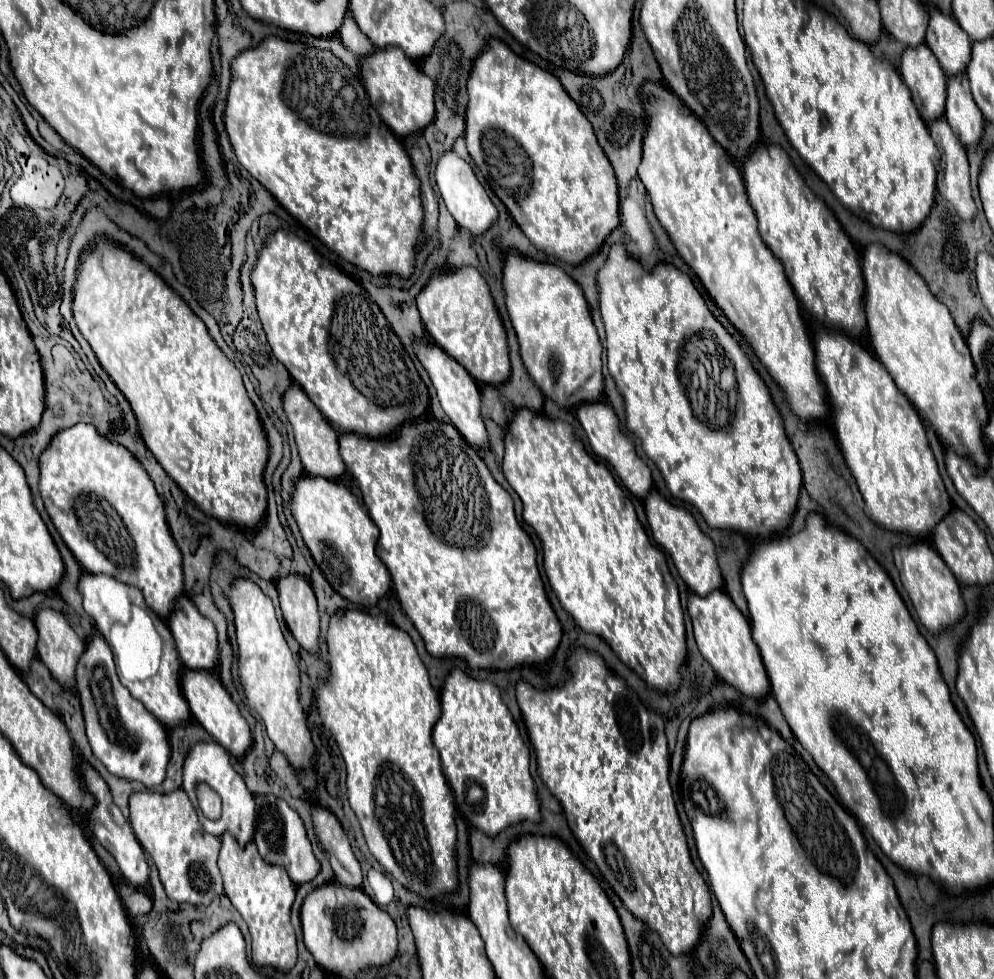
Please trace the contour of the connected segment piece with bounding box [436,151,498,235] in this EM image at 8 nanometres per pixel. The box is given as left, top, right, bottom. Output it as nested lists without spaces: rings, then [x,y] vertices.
[[[448,151],[448,153],[444,153],[444,157],[440,157],[440,161],[436,165],[436,185],[438,185],[438,191],[444,199],[450,215],[456,219],[456,223],[460,227],[468,229],[472,235],[482,235],[496,223],[498,211],[494,207],[494,203],[490,201],[488,193],[476,179],[472,167],[462,157],[458,157],[454,151]]]

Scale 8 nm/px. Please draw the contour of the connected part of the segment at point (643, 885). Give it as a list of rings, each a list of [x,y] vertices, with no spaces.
[[[578,649],[570,655],[570,681],[550,687],[548,691],[538,691],[530,683],[518,681],[516,683],[516,699],[518,699],[518,705],[520,705],[522,715],[524,715],[528,737],[530,737],[530,741],[534,745],[534,751],[536,751],[538,773],[540,773],[542,781],[548,785],[548,789],[552,791],[552,795],[564,807],[568,827],[572,829],[572,833],[576,835],[576,839],[580,841],[584,851],[590,855],[590,859],[596,863],[602,877],[618,893],[618,897],[622,899],[626,909],[632,915],[636,915],[640,921],[644,921],[644,925],[648,929],[656,931],[662,937],[662,943],[666,945],[666,949],[670,953],[690,953],[692,957],[696,957],[696,947],[698,947],[698,941],[702,937],[702,929],[704,929],[706,921],[712,917],[712,905],[710,905],[708,885],[706,885],[706,881],[702,879],[702,875],[698,873],[698,869],[694,867],[694,863],[690,859],[686,835],[684,835],[684,829],[682,829],[682,823],[680,823],[680,817],[678,817],[678,811],[676,811],[676,803],[674,803],[674,797],[672,797],[672,789],[670,789],[670,783],[668,783],[668,757],[670,755],[668,755],[662,717],[648,711],[642,705],[642,701],[638,699],[638,695],[634,691],[630,691],[620,677],[616,677],[608,671],[608,667],[604,665],[604,659],[598,653],[590,653],[590,651],[584,651],[584,649]]]

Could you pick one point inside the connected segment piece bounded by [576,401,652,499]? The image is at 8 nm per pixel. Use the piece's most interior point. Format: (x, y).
(599, 421)

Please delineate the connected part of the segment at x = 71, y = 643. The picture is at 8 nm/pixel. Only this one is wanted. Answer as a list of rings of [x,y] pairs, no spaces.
[[[44,609],[36,615],[38,657],[62,687],[74,687],[76,663],[84,653],[84,641],[74,633],[62,613]]]

